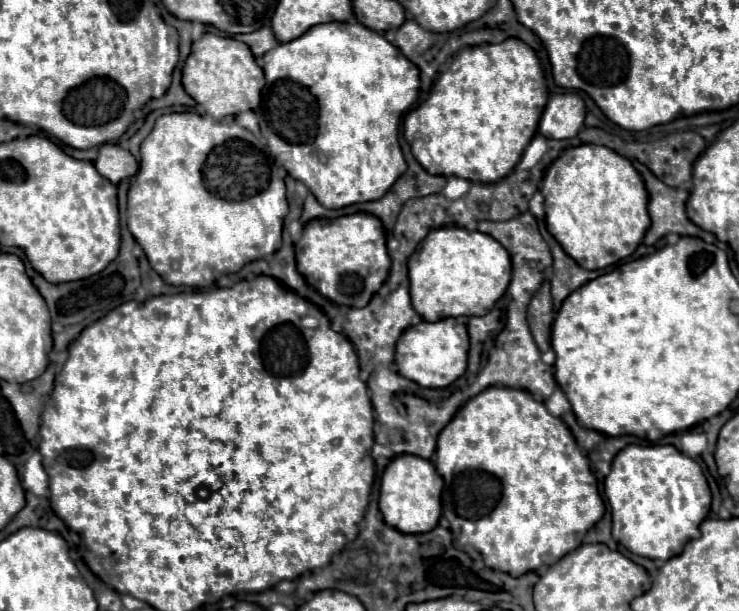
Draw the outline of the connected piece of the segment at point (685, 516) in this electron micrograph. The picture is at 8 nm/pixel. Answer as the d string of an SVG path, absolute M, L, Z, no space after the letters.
M671 444L625 446L611 462L603 492L611 506L613 538L629 552L651 560L679 556L689 540L699 538L699 524L711 506L711 490L701 466Z

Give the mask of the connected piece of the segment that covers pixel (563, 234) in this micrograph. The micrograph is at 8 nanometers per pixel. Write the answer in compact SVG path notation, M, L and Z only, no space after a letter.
M581 144L563 150L547 168L541 194L545 198L547 230L587 270L607 268L633 254L649 228L643 178L627 158L605 146Z

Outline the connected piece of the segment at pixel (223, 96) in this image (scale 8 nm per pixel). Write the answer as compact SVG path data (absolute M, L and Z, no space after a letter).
M205 34L201 40L193 42L191 54L183 66L183 88L209 116L225 118L245 110L255 110L261 102L263 86L263 70L257 66L247 44L217 34Z

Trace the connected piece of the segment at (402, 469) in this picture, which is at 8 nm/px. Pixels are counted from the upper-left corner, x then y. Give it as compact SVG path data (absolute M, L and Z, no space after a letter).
M407 454L395 456L381 478L379 510L385 518L385 524L403 534L421 534L433 530L441 516L441 490L443 478L429 460Z

